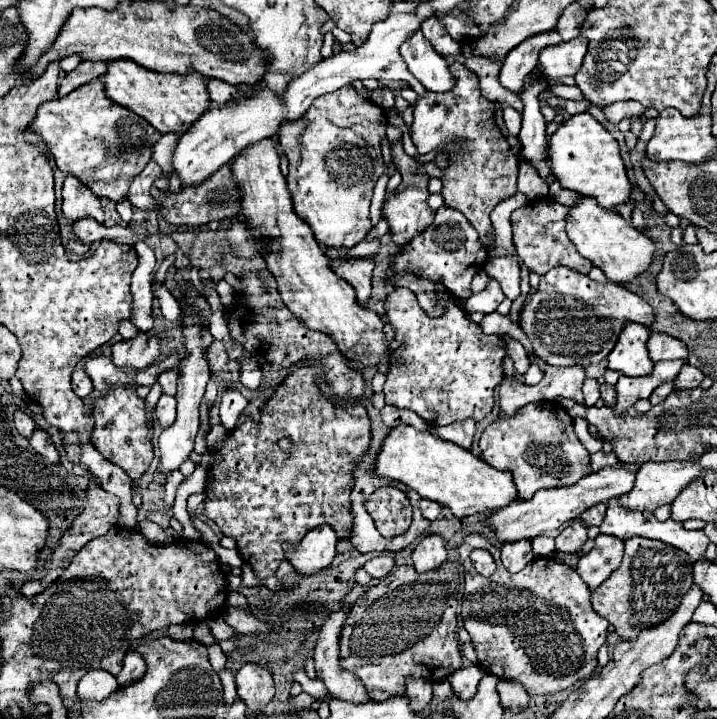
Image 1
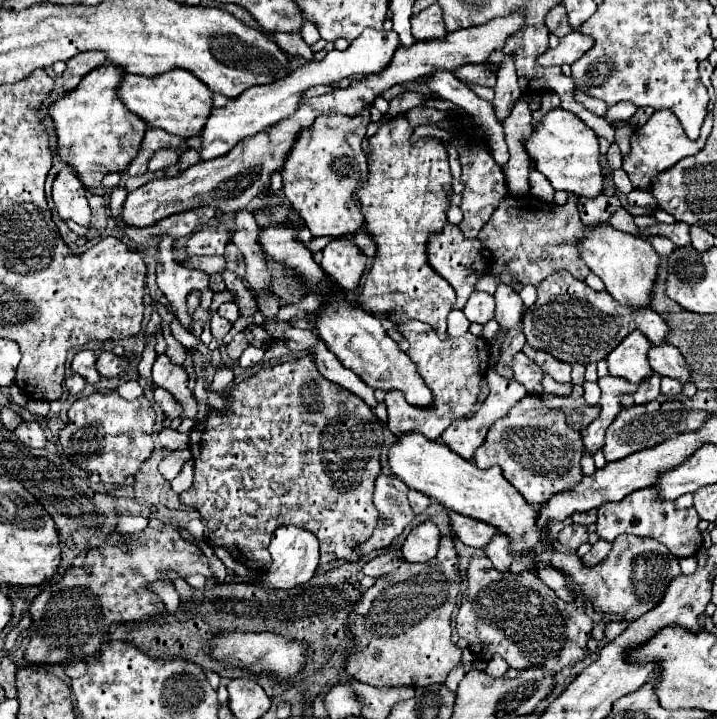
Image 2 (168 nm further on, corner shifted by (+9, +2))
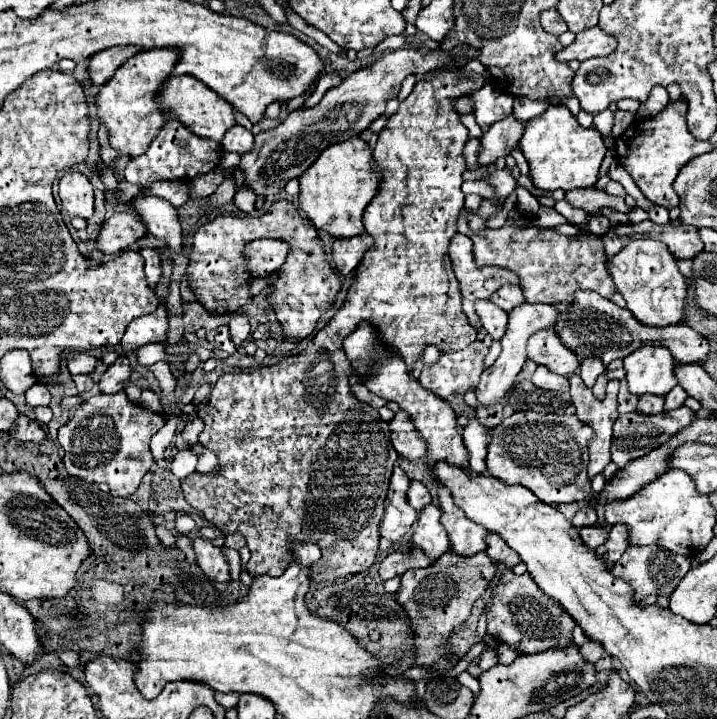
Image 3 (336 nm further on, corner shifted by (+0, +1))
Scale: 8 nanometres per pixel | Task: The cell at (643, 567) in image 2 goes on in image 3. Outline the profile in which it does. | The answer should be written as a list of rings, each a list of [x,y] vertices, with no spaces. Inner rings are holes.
[[[630,546],[622,554],[622,558],[612,566],[612,574],[620,576],[634,588],[636,600],[644,600],[650,594],[670,596],[676,590],[678,582],[684,578],[684,574],[690,570],[690,566],[690,558],[672,554],[670,550],[662,550],[658,546]]]

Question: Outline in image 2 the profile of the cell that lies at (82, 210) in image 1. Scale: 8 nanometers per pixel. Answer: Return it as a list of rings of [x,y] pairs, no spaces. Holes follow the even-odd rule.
[[[65,167],[53,181],[53,201],[61,219],[73,219],[75,223],[89,227],[91,209],[85,197],[85,187],[71,167]]]

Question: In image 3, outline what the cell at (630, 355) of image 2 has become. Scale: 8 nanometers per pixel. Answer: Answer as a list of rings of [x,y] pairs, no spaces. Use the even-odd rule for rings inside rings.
[[[642,346],[624,358],[628,390],[636,396],[666,396],[678,380],[674,378],[674,358],[664,346]]]

